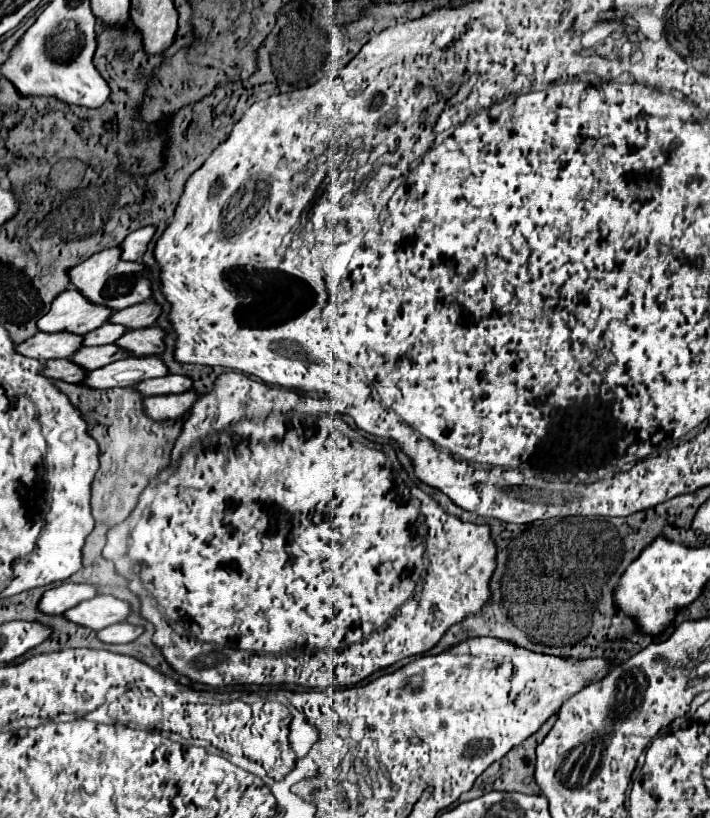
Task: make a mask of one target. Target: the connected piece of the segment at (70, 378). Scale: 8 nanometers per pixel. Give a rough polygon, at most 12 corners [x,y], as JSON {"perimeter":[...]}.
{"perimeter":[[68,360],[44,362],[46,378],[80,384],[84,368]]}

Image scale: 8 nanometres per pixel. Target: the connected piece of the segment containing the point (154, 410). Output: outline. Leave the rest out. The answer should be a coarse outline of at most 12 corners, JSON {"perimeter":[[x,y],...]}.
{"perimeter":[[196,392],[144,398],[144,414],[176,420],[196,400]]}

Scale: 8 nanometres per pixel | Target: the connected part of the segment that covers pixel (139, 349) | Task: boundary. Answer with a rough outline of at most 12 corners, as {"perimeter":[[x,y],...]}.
{"perimeter":[[128,330],[116,346],[142,358],[164,350],[164,330]]}

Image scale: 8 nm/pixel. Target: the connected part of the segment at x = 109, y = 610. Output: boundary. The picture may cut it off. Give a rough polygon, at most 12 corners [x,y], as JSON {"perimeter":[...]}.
{"perimeter":[[94,596],[64,618],[98,632],[126,620],[130,608],[114,596]]}

